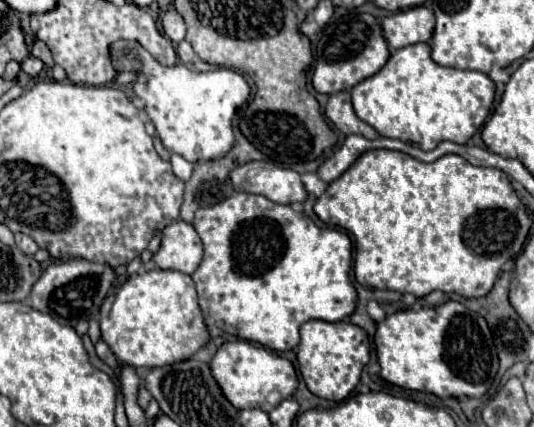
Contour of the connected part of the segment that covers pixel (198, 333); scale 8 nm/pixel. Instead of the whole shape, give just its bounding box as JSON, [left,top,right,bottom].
[101,271,207,369]

